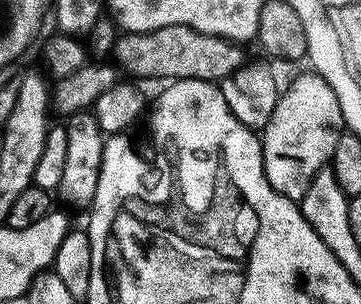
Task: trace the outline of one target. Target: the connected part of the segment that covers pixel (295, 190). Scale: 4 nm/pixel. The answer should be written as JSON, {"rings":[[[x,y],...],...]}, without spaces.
{"rings":[[[305,70],[290,85],[281,89],[276,110],[272,110],[272,118],[261,129],[260,139],[262,142],[262,165],[266,171],[268,182],[281,196],[286,196],[289,200],[298,202],[308,190],[310,180],[314,175],[327,167],[336,150],[336,142],[341,138],[344,131],[342,122],[342,111],[340,102],[336,102],[336,94],[328,82],[313,70]]]}

